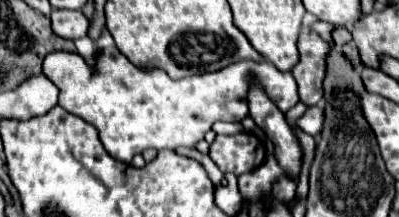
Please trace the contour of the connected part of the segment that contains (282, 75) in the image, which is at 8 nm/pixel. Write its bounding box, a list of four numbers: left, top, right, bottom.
[42,30,298,162]

